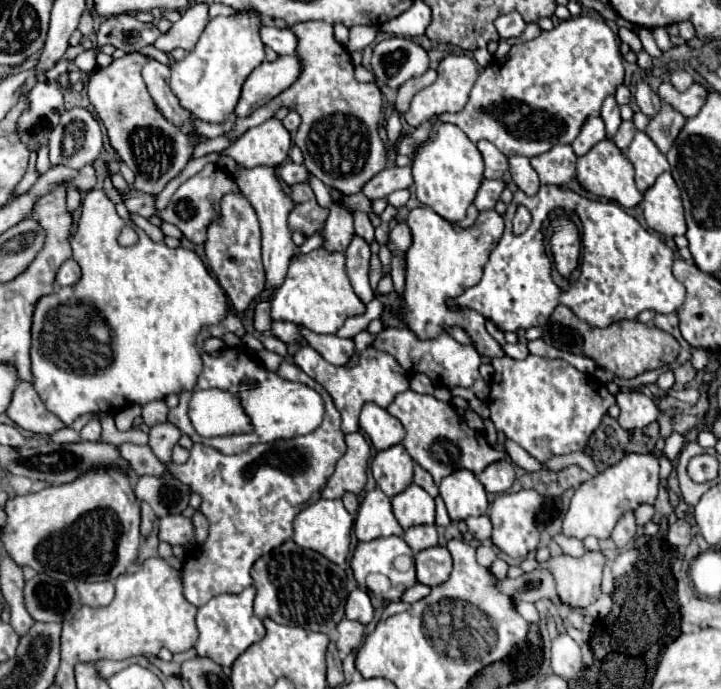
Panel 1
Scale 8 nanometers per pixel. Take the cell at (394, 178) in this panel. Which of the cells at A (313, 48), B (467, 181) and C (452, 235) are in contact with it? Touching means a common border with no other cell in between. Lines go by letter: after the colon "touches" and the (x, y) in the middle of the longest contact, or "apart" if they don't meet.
A: touches (373, 176)
B: touches (412, 177)
C: apart

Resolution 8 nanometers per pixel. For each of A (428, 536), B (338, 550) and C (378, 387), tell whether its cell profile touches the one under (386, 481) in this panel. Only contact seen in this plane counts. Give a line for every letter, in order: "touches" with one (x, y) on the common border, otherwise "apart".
A: apart
B: apart
C: apart

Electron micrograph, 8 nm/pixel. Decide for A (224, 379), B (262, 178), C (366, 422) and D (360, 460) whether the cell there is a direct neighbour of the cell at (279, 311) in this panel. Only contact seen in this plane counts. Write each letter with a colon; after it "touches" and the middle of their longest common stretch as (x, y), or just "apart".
A: apart
B: touches (284, 275)
C: apart
D: apart

